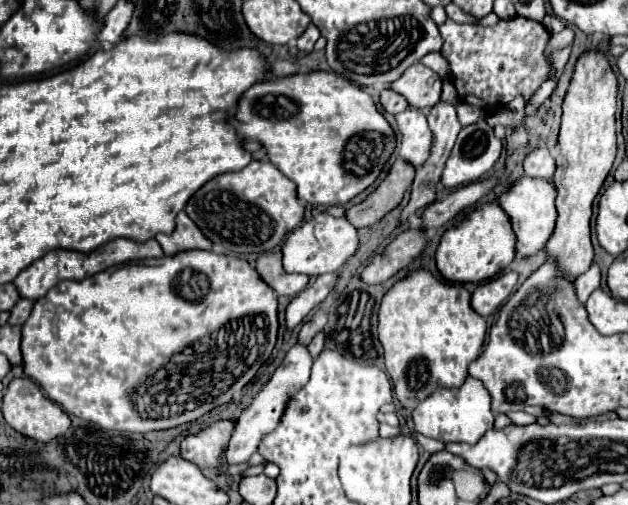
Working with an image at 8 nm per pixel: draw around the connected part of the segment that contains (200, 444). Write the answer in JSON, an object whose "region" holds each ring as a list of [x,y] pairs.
{"region":[[[220,419],[210,427],[198,431],[196,435],[184,437],[180,441],[180,455],[196,463],[200,469],[216,469],[220,475],[240,479],[250,465],[248,463],[230,465],[226,461],[226,445],[232,433],[234,433],[234,421]]]}

